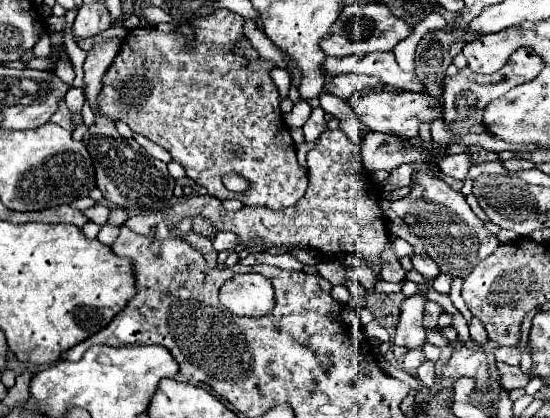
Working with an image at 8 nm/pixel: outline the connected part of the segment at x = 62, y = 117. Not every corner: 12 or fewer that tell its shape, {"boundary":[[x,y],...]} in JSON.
{"boundary":[[62,99],[58,110],[50,118],[66,130],[73,132],[70,111]]}

